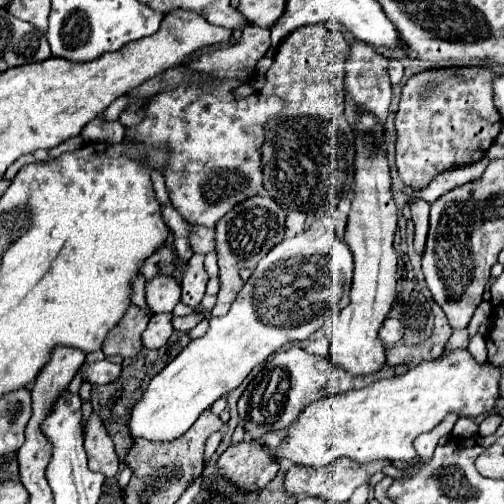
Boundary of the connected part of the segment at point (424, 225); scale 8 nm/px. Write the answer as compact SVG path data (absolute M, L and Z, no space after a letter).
M410 200L410 210L412 210L412 220L416 224L416 238L414 238L414 248L422 254L424 250L424 242L426 242L426 234L428 234L428 212L430 212L430 204L424 200Z

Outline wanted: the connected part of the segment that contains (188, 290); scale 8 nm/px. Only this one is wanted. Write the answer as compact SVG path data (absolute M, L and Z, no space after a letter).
M192 256L188 260L188 268L182 278L182 302L192 308L198 308L208 284L208 274L204 272L202 262L204 262L204 256Z

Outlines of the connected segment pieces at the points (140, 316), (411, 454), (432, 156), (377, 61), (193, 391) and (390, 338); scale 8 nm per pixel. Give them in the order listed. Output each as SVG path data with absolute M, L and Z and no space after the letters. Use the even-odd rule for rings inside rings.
M130 306L126 316L120 320L116 328L110 330L106 336L102 352L106 356L122 356L122 358L132 358L138 352L144 350L142 344L142 332L146 330L146 324L152 314L142 312L138 306Z
M456 348L456 350L444 350L442 356L434 358L434 360L424 360L412 368L408 368L408 372L400 374L400 376L392 376L392 378L384 378L384 380L376 380L366 388L360 390L350 390L344 394L336 394L336 396L328 396L324 400L312 402L300 416L298 420L288 428L288 436L286 436L286 444L274 450L276 458L286 458L292 460L294 464L302 464L302 466L326 466L332 464L332 460L340 458L340 456L348 456L356 462L372 462L372 460L392 460L392 462L400 462L406 466L412 466L416 462L416 450L412 446L414 438L430 432L432 428L436 428L446 414L454 412L460 418L476 418L480 414L486 414L494 408L496 400L500 398L500 368L494 366L492 362L478 362L468 350L464 348Z
M452 66L452 68L432 68L422 74L414 74L406 80L402 88L400 106L396 112L396 168L406 186L412 190L422 190L430 180L446 170L468 166L486 156L488 148L494 144L502 128L502 116L494 106L492 84L494 70L488 66Z
M364 42L350 46L350 58L346 62L346 90L350 92L350 100L356 106L374 112L382 124L386 122L392 98L388 62L382 54ZM358 58L364 58L368 62L352 62Z
M314 222L306 232L282 240L274 246L254 268L252 276L232 302L232 308L226 316L212 316L208 332L202 338L192 340L160 374L152 378L144 396L136 402L130 414L130 434L142 436L148 440L174 440L182 436L196 418L210 408L220 396L238 388L244 378L262 364L270 354L278 352L284 344L300 342L310 338L332 314L338 314L348 304L348 292L352 286L354 256L344 240L326 230L322 222Z
M388 318L380 330L380 340L386 348L394 346L404 336L404 326L398 318Z

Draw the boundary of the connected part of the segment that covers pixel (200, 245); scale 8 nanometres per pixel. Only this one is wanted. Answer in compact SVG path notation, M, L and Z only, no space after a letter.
M192 226L192 248L196 254L208 254L216 250L216 236L214 236L214 228L200 228L200 226Z

